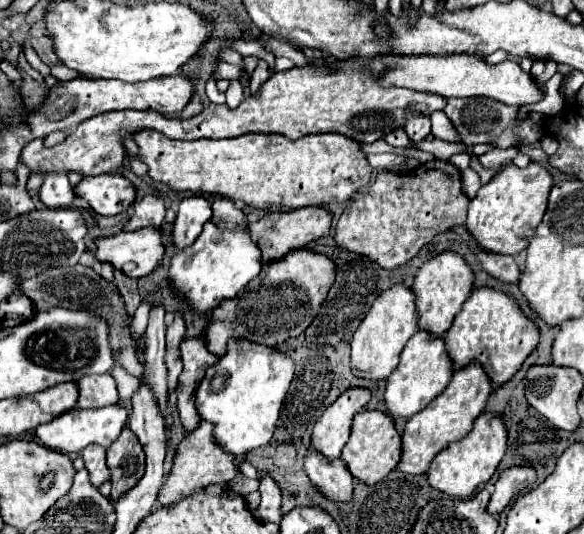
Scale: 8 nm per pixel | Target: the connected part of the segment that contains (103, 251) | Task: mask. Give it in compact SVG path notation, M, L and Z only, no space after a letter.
M155 227L139 231L119 231L113 237L101 237L97 243L97 261L109 261L129 277L145 277L161 267L165 257L163 233Z

